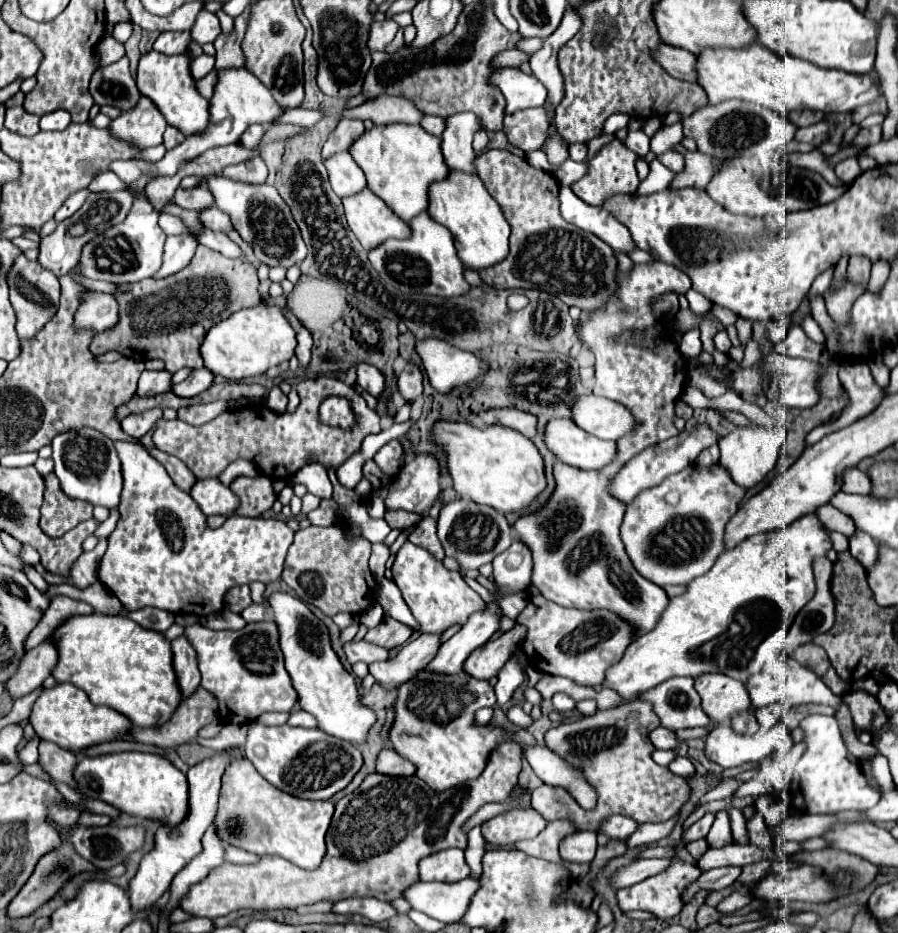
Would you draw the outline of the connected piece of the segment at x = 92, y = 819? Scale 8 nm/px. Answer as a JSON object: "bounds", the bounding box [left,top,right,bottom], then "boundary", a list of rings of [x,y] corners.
{"bounds":[80,813,110,825],"boundary":[[[82,813],[80,815],[80,825],[108,825],[110,817],[106,815],[94,815],[94,813]]]}

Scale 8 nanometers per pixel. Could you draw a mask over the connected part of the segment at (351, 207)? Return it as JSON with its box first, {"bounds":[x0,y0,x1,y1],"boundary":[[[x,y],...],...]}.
{"bounds":[342,189,410,251],"boundary":[[[362,189],[356,195],[344,197],[342,205],[350,229],[368,251],[388,237],[404,239],[410,233],[408,225],[370,189]]]}

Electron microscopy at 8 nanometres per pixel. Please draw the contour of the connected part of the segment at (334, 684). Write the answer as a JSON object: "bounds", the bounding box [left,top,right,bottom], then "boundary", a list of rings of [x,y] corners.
{"bounds":[268,593,376,743],"boundary":[[[272,593],[268,605],[274,613],[274,623],[280,633],[280,649],[284,653],[286,671],[294,681],[298,693],[298,703],[304,711],[312,713],[318,721],[318,727],[328,735],[346,739],[352,743],[362,743],[368,735],[368,729],[376,721],[374,711],[360,705],[360,695],[354,677],[342,667],[338,655],[330,647],[330,637],[326,625],[308,609],[304,601],[292,597],[290,593]]]}

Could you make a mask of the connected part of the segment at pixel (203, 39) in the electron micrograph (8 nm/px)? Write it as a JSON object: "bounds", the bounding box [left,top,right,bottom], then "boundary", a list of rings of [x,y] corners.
{"bounds":[190,11,220,45],"boundary":[[[200,11],[190,33],[192,33],[192,39],[196,43],[200,43],[200,45],[212,43],[216,39],[216,35],[220,35],[220,23],[218,23],[218,19],[216,19],[214,13]]]}

